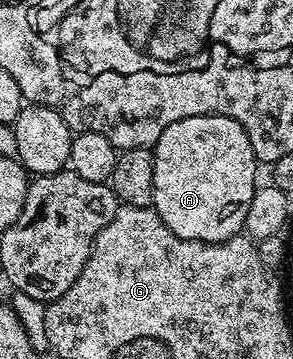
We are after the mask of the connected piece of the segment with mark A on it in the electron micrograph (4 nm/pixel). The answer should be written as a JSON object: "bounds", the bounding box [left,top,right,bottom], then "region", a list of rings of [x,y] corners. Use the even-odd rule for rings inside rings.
{"bounds":[151,113,257,245],"region":[[[216,113],[186,117],[165,127],[153,152],[151,205],[173,235],[216,245],[244,232],[245,215],[257,188],[257,162],[241,123]]]}

